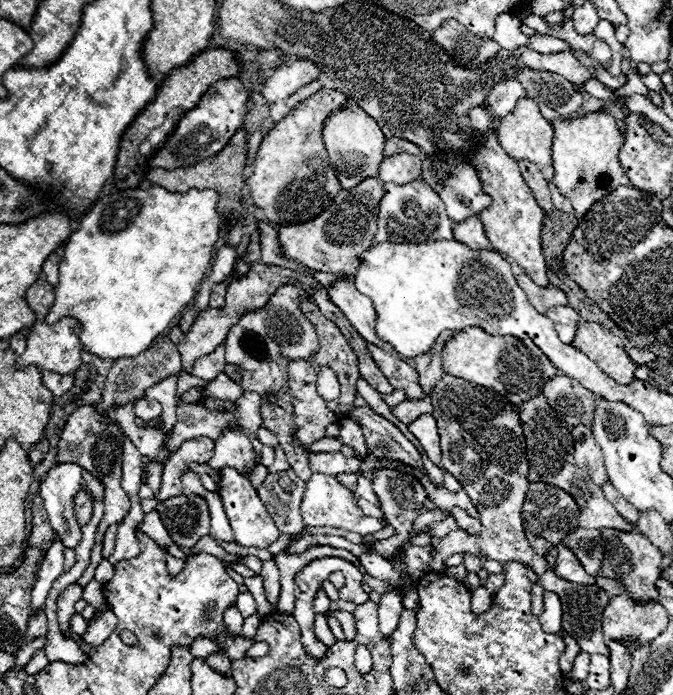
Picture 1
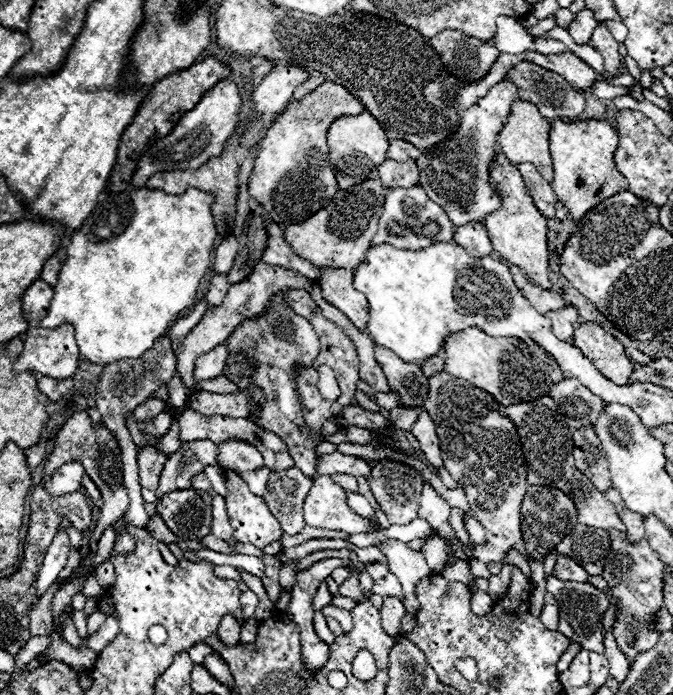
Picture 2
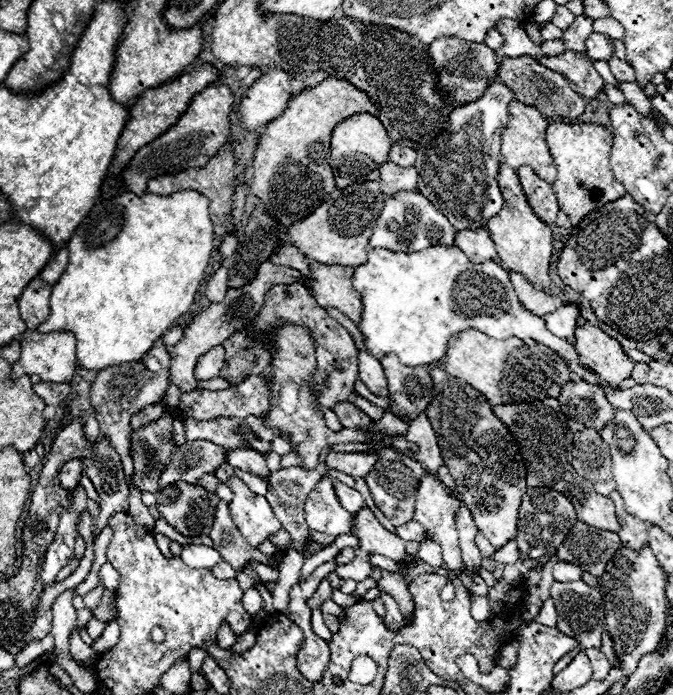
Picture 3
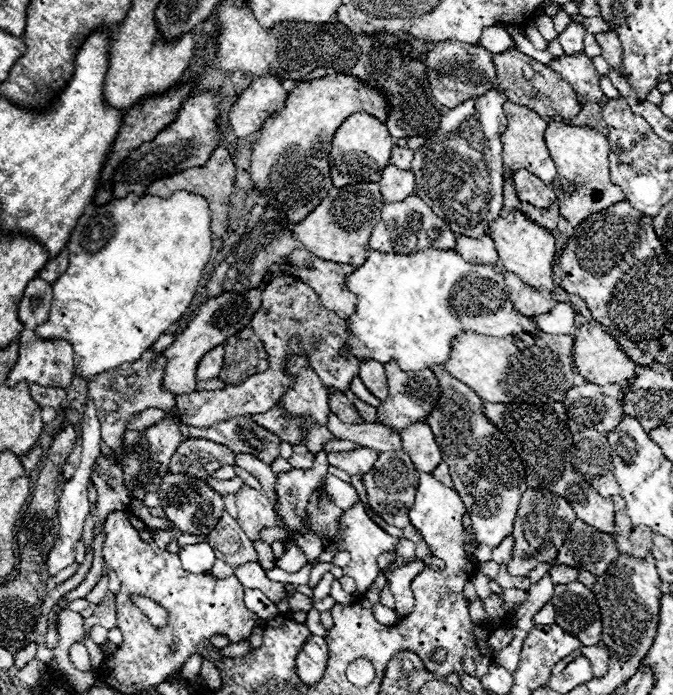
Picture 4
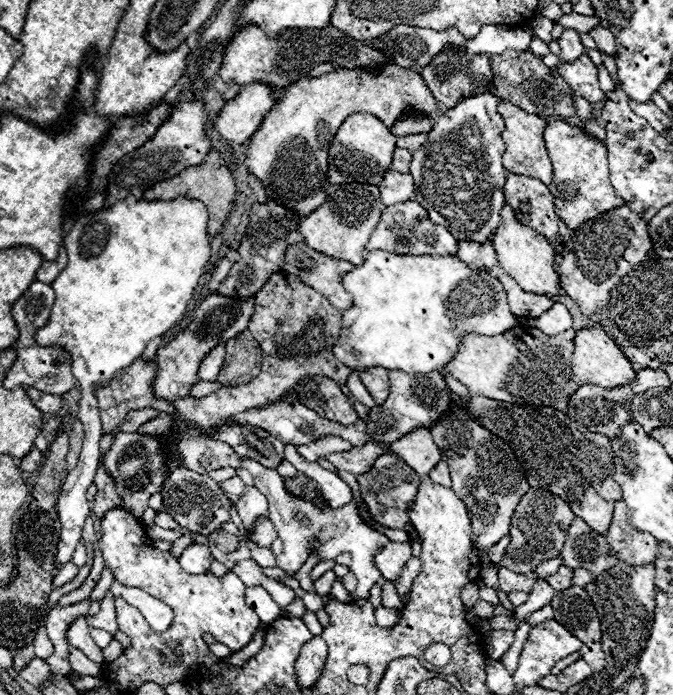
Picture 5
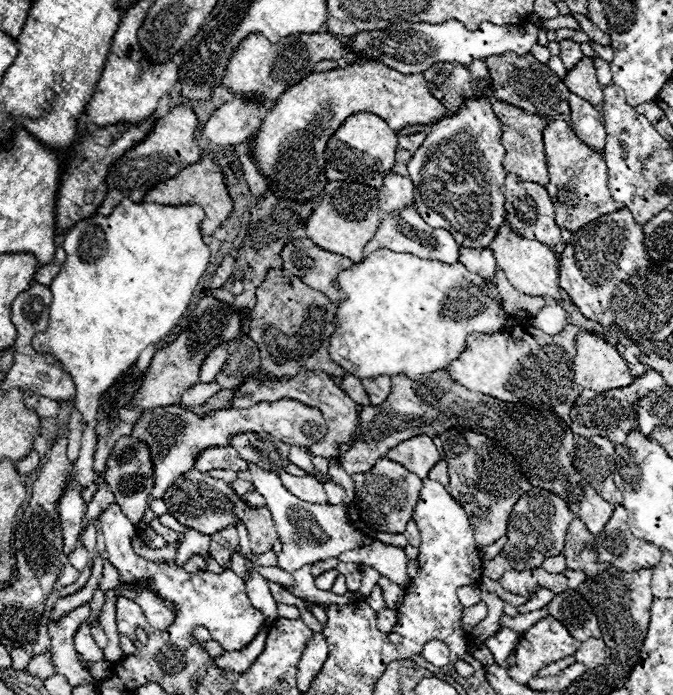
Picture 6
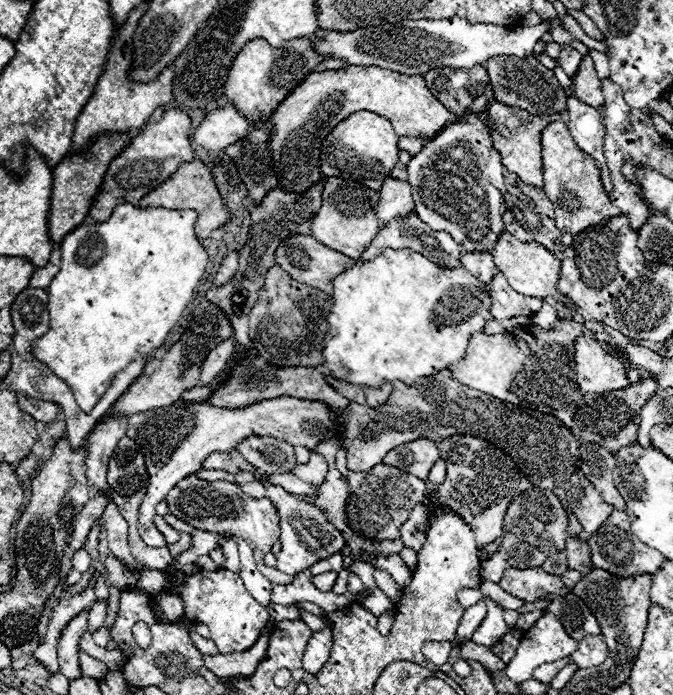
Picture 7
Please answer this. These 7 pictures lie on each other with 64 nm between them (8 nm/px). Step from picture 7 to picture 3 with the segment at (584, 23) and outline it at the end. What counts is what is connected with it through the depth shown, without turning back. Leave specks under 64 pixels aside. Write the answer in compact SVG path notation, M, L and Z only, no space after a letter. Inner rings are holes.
M614 40L614 56L610 58L610 70L618 80L624 80L624 82L636 80L632 66L626 62L624 42L620 42L620 40Z

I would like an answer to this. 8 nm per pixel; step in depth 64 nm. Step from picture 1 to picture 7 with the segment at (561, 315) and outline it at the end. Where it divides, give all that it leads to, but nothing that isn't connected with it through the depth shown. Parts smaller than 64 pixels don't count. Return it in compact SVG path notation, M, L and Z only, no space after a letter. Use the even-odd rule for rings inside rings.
M542 304L542 308L532 316L532 324L544 328L544 330L552 330L554 324L558 322L558 312L552 304Z

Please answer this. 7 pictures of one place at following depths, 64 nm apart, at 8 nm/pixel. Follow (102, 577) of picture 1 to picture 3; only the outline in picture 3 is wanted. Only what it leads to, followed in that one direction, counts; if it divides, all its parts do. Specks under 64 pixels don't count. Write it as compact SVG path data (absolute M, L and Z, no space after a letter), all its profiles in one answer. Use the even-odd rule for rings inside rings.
M108 562L104 564L104 568L100 570L98 576L100 576L100 582L102 582L108 590L116 590L116 588L118 588L118 572L116 572Z

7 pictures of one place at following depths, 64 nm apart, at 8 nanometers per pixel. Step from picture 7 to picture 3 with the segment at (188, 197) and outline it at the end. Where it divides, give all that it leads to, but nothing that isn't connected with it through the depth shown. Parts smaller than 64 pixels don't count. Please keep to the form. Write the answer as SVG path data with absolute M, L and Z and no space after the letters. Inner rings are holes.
M226 142L222 146L222 150L210 158L210 162L204 168L190 168L178 174L166 174L166 176L156 176L148 182L148 190L154 194L162 194L168 196L172 192L180 192L180 190L198 190L202 192L206 198L210 198L210 218L214 224L214 232L216 236L226 236L232 232L234 222L232 222L232 204L234 204L234 182L236 182L236 156L232 152L232 144Z

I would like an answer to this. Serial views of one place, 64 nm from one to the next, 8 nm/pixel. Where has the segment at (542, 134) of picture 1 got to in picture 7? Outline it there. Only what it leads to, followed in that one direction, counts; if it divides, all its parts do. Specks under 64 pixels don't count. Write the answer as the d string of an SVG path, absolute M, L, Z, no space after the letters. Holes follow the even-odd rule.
M492 102L488 106L488 114L490 114L490 120L494 122L494 130L492 130L494 148L500 150L504 168L508 172L518 174L518 178L522 178L522 182L526 182L530 186L542 186L544 170L542 170L542 138L540 138L540 134L548 122L538 116L528 114L522 108L512 108L502 102Z

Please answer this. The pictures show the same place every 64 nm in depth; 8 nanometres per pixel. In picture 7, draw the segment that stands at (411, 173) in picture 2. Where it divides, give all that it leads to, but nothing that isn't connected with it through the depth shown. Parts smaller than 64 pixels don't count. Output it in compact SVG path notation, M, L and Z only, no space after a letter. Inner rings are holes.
M388 176L380 188L380 202L378 202L380 224L386 224L388 220L398 218L402 214L410 214L410 212L414 212L410 184L406 180Z

